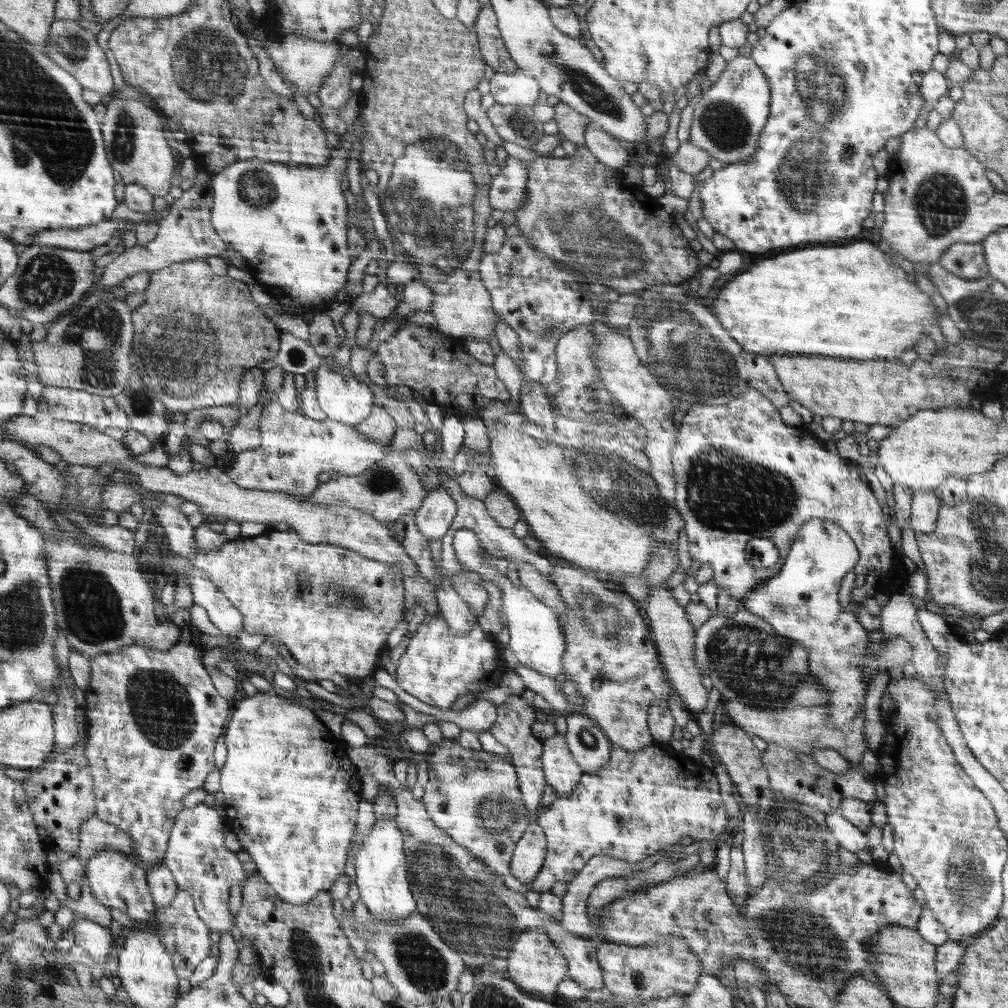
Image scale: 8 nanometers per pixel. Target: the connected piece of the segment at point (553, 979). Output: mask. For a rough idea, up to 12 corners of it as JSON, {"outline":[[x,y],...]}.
{"outline":[[529,928],[507,956],[526,991],[554,994],[568,960],[541,928]]}

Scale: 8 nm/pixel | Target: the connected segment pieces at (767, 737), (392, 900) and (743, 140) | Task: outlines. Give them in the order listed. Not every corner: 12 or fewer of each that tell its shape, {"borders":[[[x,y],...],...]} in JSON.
{"borders":[[[724,700],[748,734],[810,755],[832,748],[851,764],[868,750],[864,712],[838,728],[829,706],[761,711]],[[376,820],[355,855],[374,919],[417,911],[396,820]],[[739,54],[695,106],[689,141],[723,164],[755,154],[770,81]]]}

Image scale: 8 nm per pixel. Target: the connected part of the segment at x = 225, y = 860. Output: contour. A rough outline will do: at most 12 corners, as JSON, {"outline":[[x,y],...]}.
{"outline":[[208,804],[186,808],[164,864],[214,932],[237,925],[244,863]]}

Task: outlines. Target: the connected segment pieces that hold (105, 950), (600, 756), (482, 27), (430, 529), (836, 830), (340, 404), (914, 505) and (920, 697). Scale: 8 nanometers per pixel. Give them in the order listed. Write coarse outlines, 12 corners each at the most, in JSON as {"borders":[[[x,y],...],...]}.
{"borders":[[[86,919],[72,928],[76,944],[96,962],[114,948],[110,929]],[[581,712],[567,714],[568,748],[592,774],[609,762],[612,743]],[[492,6],[480,9],[473,24],[483,59],[494,71],[518,65],[503,43]],[[440,486],[414,516],[430,541],[442,539],[457,514],[456,500]],[[838,810],[829,812],[827,827],[840,847],[852,853],[879,854],[865,831]],[[324,362],[316,370],[318,404],[328,419],[356,426],[371,414],[366,383]],[[936,490],[913,491],[911,527],[936,528],[942,501]],[[888,683],[878,749],[894,854],[950,940],[1003,906],[1006,834],[928,718]]]}

